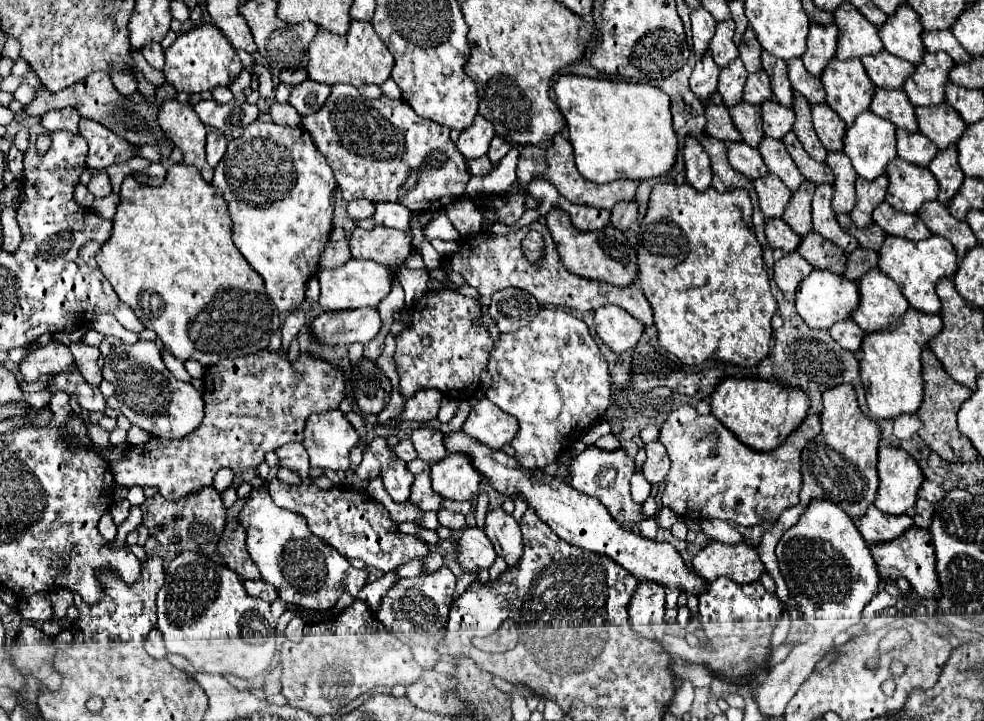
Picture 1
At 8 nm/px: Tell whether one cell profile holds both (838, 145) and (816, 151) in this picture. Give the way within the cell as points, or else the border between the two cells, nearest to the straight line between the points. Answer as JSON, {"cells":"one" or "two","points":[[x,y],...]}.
{"cells":"two","points":[[811,105],[811,116],[813,126],[816,128],[816,133],[818,134],[818,137],[820,138],[822,145],[824,145],[824,147],[829,152]]}

